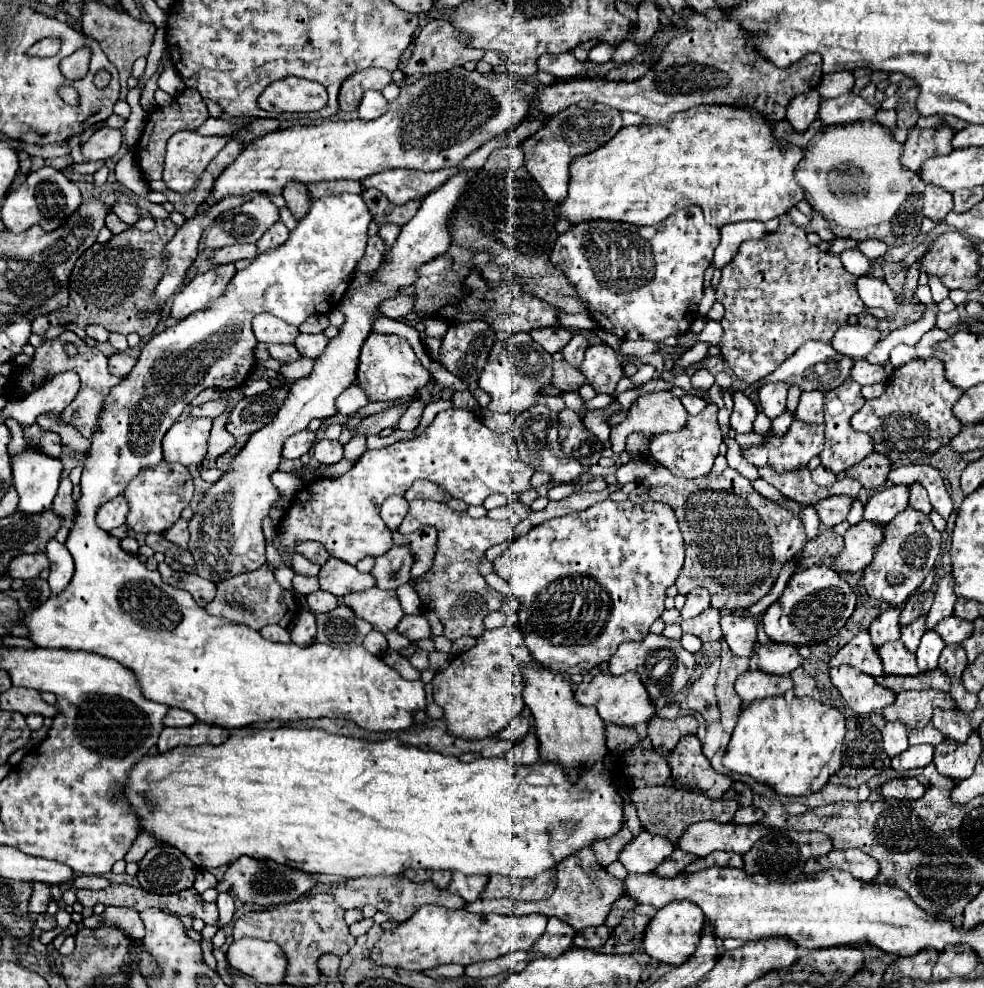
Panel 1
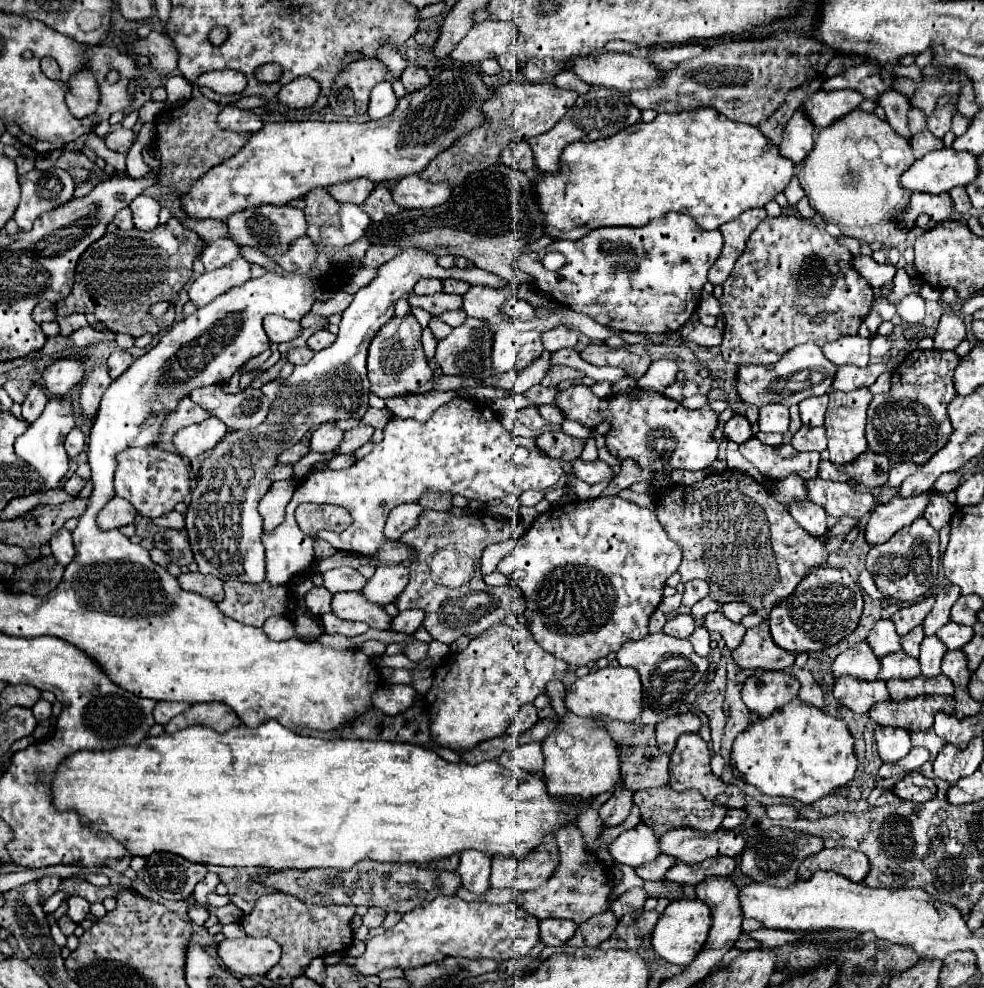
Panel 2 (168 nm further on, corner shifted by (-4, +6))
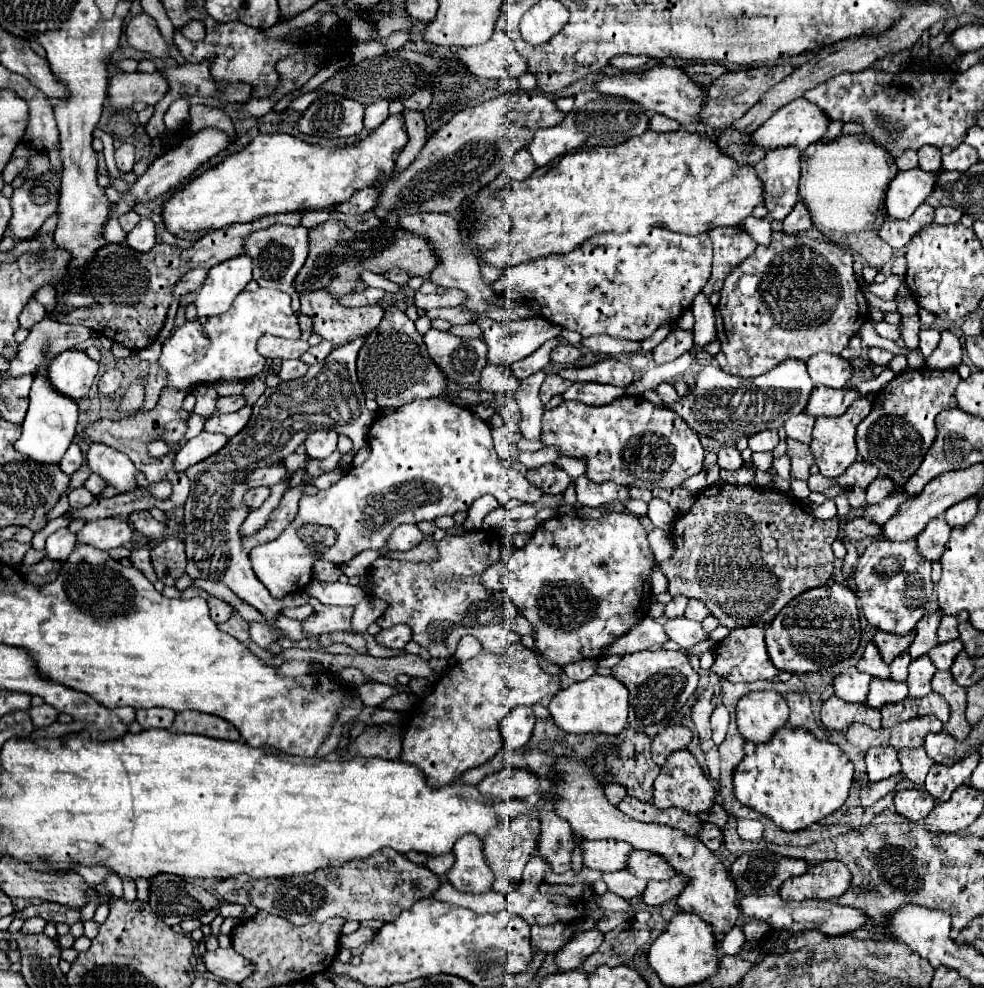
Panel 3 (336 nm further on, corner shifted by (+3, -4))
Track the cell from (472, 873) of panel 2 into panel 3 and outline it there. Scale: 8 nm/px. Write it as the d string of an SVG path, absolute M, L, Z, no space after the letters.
M461 836L455 848L455 864L447 872L447 880L459 890L469 894L483 894L491 890L493 874L483 858L483 844L475 836Z

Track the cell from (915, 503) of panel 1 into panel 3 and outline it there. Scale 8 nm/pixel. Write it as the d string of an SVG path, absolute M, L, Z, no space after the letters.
M933 518L927 528L917 536L917 550L927 560L937 560L943 554L943 546L947 544L951 534L951 526L943 518Z

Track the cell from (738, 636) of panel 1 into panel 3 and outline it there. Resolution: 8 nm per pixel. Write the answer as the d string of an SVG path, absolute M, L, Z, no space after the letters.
M673 618L667 620L667 624L663 624L667 636L679 644L679 648L683 650L691 650L695 644L709 640L709 634L703 630L701 622L693 622L687 618Z

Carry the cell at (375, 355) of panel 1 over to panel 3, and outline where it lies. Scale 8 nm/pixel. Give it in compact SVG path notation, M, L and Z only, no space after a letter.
M391 308L375 328L357 358L357 374L367 398L373 398L381 408L399 408L413 400L425 400L439 396L447 390L447 380L437 372L433 360L429 360L423 336L415 330L413 320L405 312Z

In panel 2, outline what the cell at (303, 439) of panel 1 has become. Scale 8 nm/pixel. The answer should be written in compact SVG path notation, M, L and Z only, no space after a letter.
M296 444L296 446L292 446L292 448L288 448L288 450L284 450L284 452L280 454L278 464L294 464L294 462L298 462L304 454L308 454L308 450L310 450L310 448L306 448L304 444Z

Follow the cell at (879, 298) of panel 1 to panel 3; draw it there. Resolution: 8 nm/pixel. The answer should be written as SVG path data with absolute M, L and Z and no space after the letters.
M929 326L921 328L921 332L919 332L919 350L923 352L925 358L937 348L937 342L939 342L939 330L929 328Z

